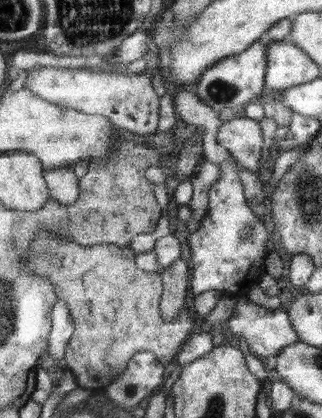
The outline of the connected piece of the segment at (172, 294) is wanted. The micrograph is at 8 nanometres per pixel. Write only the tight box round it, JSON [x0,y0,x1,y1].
[160,260,189,322]

